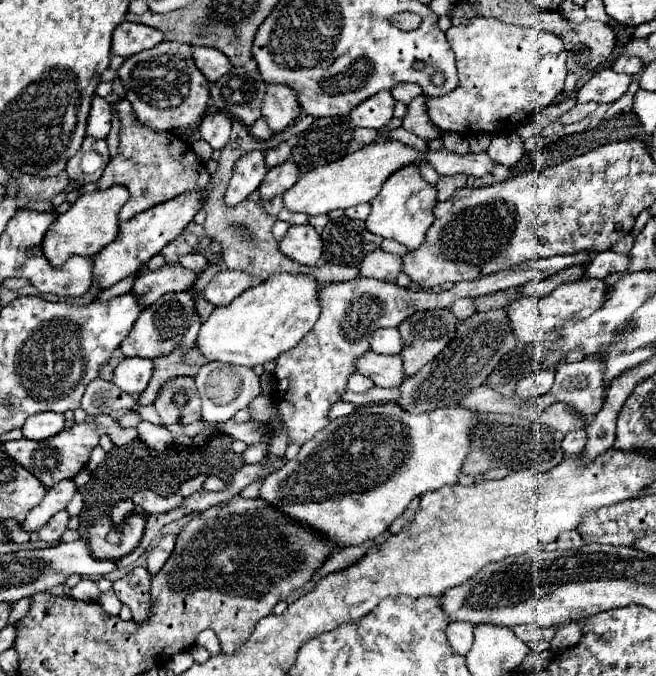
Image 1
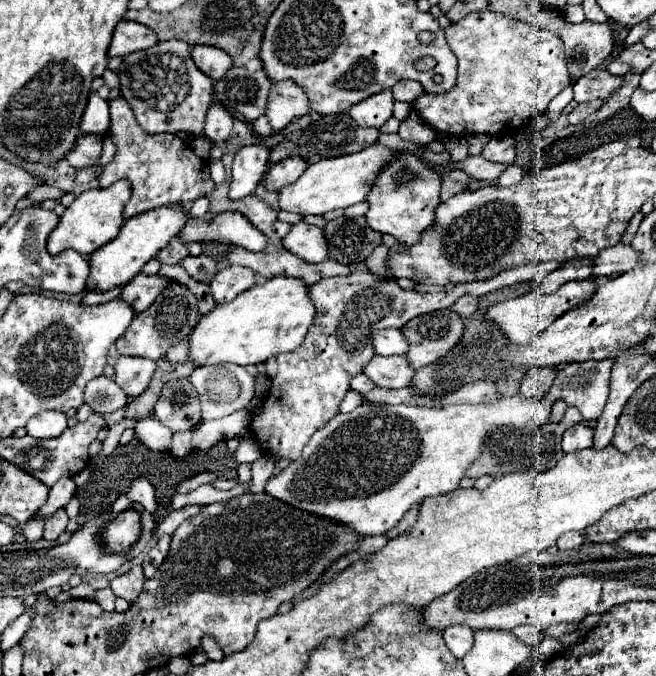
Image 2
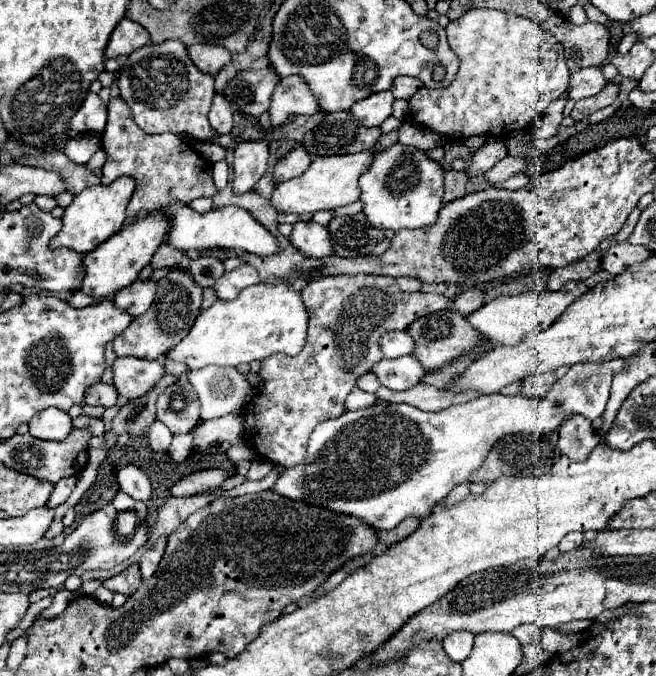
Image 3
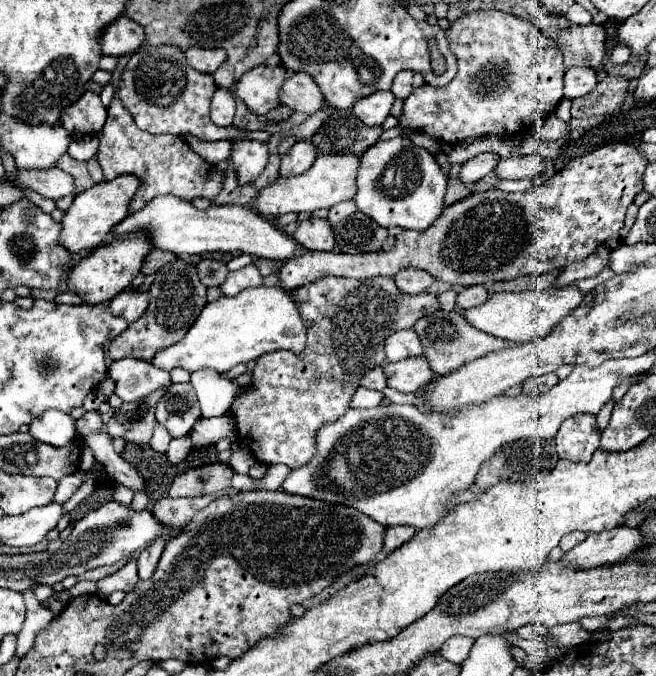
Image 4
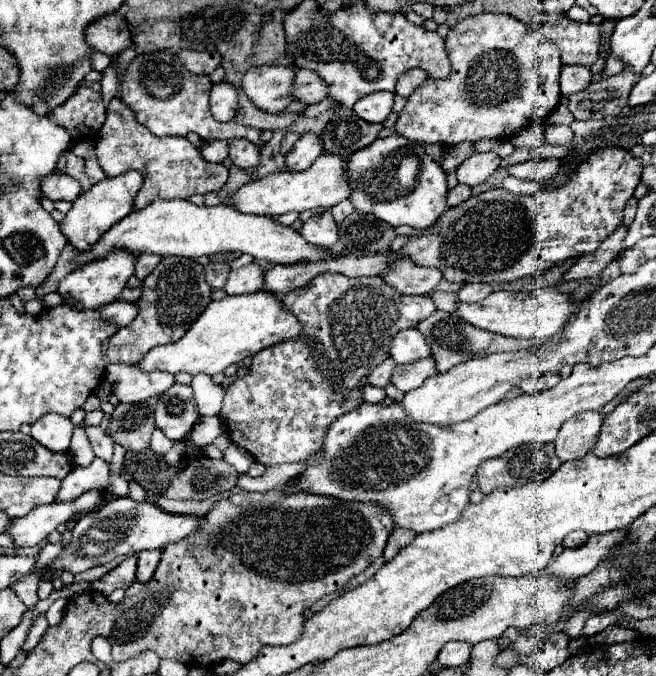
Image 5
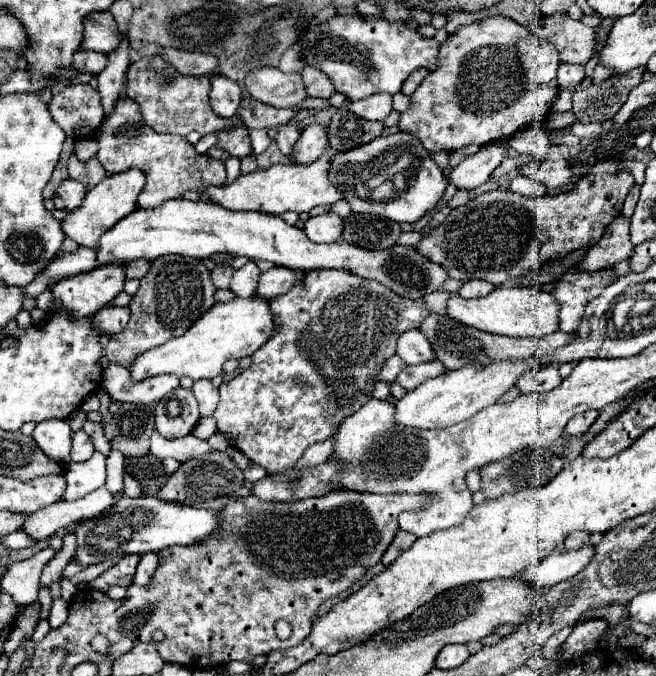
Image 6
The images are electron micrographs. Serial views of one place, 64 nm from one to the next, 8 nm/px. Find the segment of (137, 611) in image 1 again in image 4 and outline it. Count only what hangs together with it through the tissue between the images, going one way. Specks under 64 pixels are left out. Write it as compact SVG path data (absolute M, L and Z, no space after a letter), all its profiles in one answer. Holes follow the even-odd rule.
M130 560L124 568L120 568L118 572L98 580L98 590L104 594L112 594L116 590L122 592L132 592L132 588L136 588L138 582L138 570L136 570L136 560Z

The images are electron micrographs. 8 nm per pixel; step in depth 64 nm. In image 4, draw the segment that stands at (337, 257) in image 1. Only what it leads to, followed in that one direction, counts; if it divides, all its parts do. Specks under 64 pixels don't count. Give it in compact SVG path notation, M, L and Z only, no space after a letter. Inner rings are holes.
M354 212L346 220L338 222L332 230L336 246L344 254L378 252L382 242L388 238L388 232L362 212Z

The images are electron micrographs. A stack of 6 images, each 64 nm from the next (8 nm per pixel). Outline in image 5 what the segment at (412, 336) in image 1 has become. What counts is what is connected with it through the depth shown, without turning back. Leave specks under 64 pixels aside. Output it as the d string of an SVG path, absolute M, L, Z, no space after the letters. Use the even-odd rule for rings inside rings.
M436 310L432 316L428 316L426 320L422 320L416 326L422 336L426 338L430 350L432 350L432 358L436 360L436 370L438 372L448 372L450 368L454 368L460 362L472 360L476 356L484 356L484 354L494 354L494 352L514 352L514 350L526 350L532 344L536 344L536 340L518 340L518 338L506 338L506 336L498 336L486 330L480 330L464 320L458 318L456 312L442 312Z

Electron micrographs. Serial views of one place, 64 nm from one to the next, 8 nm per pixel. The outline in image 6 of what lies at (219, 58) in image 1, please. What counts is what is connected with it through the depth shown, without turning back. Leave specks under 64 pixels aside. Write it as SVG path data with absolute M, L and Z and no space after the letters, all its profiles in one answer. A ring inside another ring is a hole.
M160 50L158 52L164 60L168 60L178 72L186 76L210 76L214 68L218 66L216 56L212 54L202 54L202 52L188 52L188 50Z

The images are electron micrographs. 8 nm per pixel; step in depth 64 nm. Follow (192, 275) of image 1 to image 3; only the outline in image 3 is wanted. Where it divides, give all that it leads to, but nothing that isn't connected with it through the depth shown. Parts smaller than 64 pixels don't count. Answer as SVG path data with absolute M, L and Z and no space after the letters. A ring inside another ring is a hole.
M138 278L128 288L116 292L114 304L118 308L124 308L130 316L136 318L136 316L144 314L150 308L150 304L154 302L156 290L158 290L158 282L156 280Z

